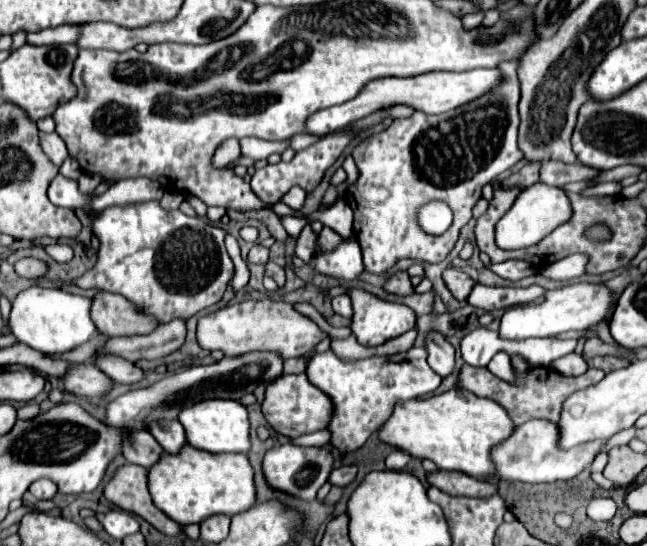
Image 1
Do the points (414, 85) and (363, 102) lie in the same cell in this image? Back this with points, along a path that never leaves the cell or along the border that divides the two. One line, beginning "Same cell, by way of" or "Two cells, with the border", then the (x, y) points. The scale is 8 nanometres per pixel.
Same cell, by way of (388, 93)

